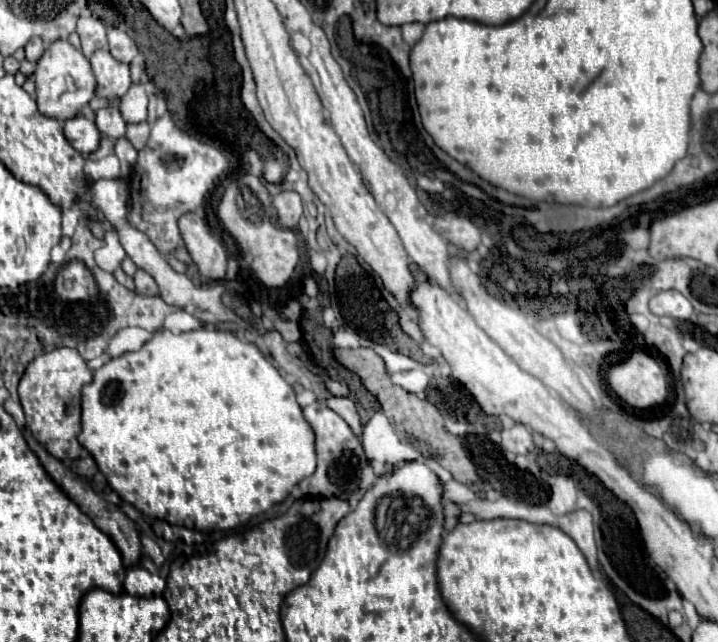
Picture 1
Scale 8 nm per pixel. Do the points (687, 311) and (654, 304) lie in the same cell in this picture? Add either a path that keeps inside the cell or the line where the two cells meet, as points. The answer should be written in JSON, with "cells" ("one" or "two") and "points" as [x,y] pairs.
{"cells":"one","points":[[682,312]]}

